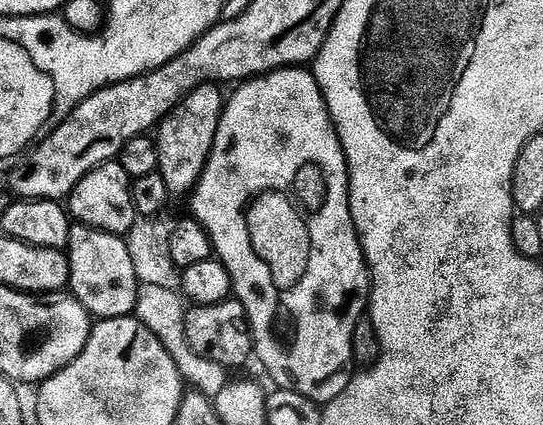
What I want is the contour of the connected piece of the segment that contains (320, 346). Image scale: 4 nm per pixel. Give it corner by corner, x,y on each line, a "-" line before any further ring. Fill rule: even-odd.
284,67
264,73
263,76
252,77
244,80
238,86
239,89
232,97
226,98
223,113
217,122
217,135
211,148
211,154
203,174
199,176
199,184
190,194
191,209
194,220
203,226
203,230
209,235
214,256
227,268
231,276
231,288
234,296
245,307
247,321
251,324
251,340
253,353
263,364
263,369
276,382
280,389
288,389
294,393
300,393
306,397
317,387
323,377
335,373
339,365
343,365
347,357
347,337
357,337
357,327
351,317
343,317
343,312
350,305
364,304
369,293
369,274
367,261
363,257
363,248
359,243
359,236
355,230
355,224
351,218
351,208
347,198
347,160
343,154
343,148
339,142
339,135
335,126
331,124
331,116
327,110
327,104
323,98
323,92
319,90
319,84
315,82
315,74
310,68

